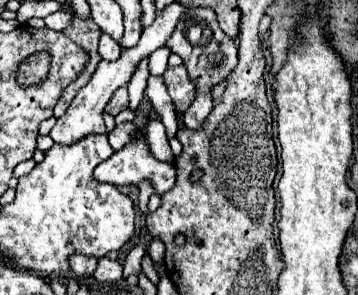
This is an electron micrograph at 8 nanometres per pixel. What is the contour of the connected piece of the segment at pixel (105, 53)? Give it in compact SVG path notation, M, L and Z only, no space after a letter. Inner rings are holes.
M106 32L100 34L100 42L98 42L98 52L104 60L116 60L116 56L120 56L120 44L116 40L112 40L112 36L108 36Z

